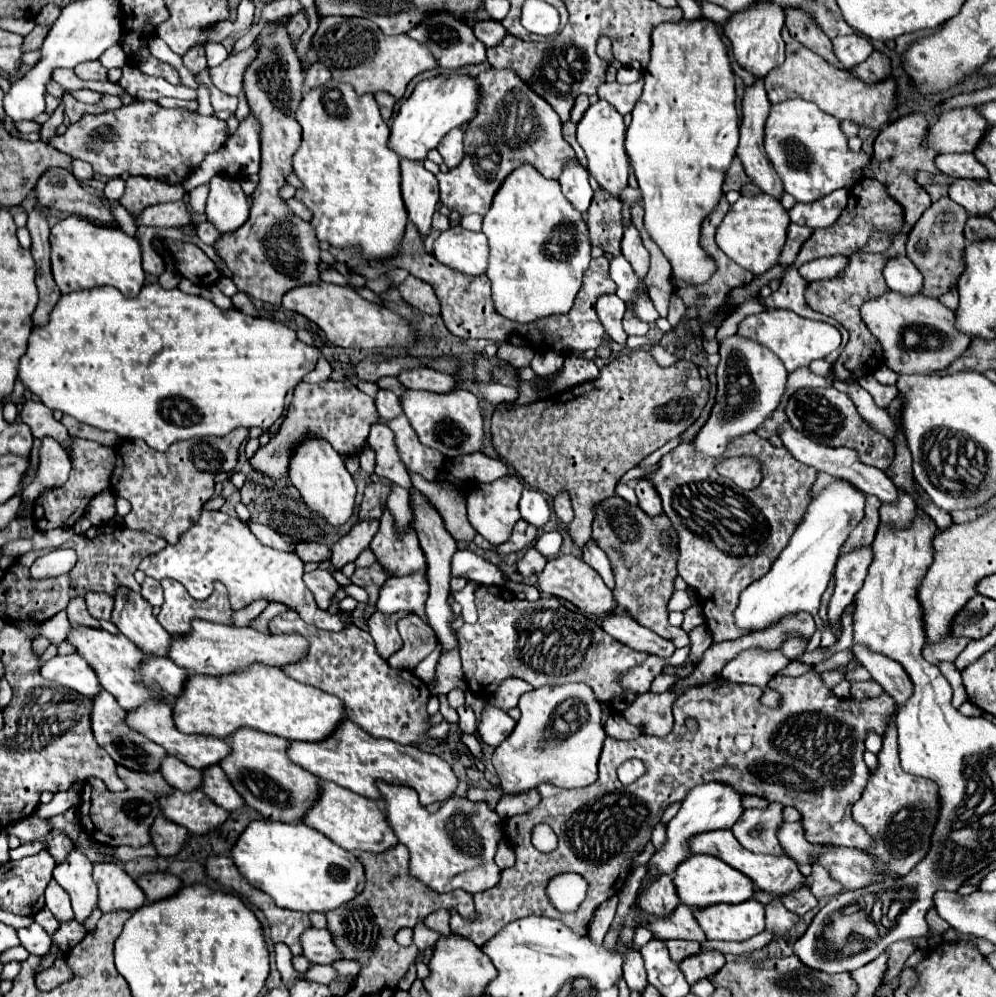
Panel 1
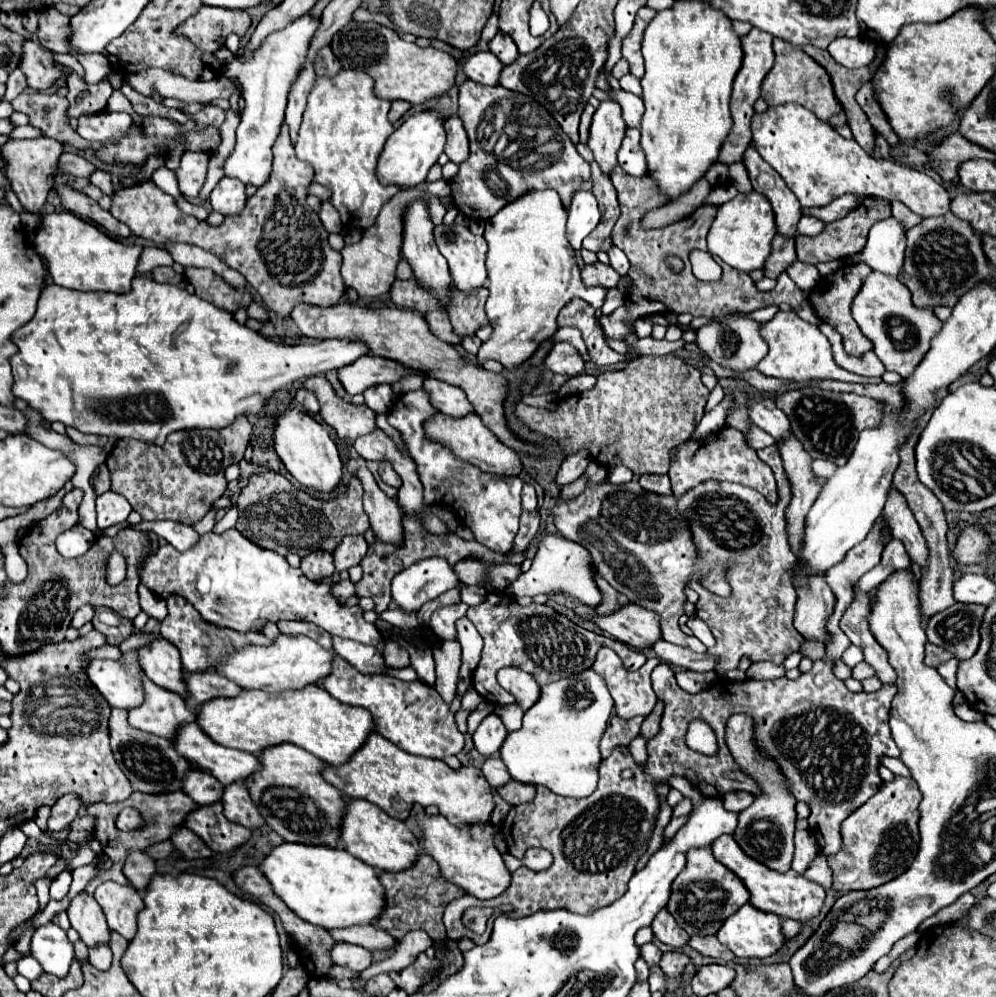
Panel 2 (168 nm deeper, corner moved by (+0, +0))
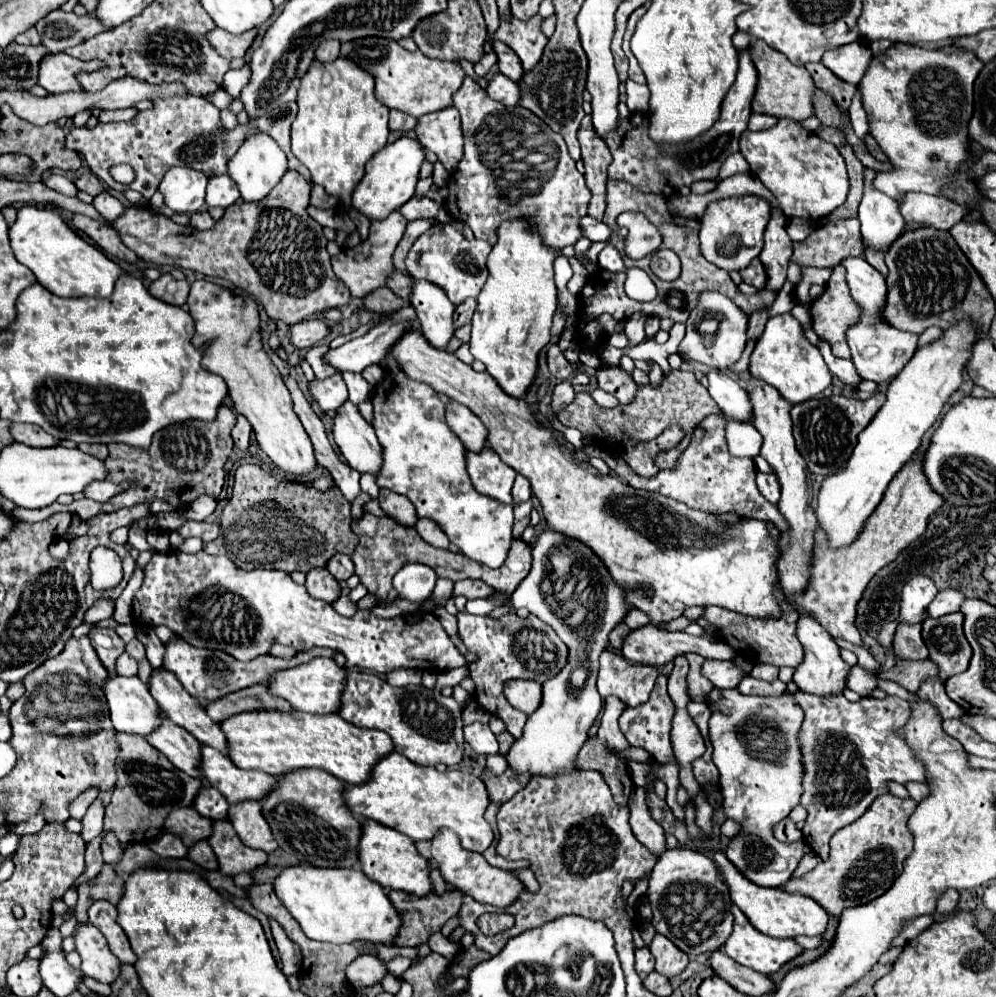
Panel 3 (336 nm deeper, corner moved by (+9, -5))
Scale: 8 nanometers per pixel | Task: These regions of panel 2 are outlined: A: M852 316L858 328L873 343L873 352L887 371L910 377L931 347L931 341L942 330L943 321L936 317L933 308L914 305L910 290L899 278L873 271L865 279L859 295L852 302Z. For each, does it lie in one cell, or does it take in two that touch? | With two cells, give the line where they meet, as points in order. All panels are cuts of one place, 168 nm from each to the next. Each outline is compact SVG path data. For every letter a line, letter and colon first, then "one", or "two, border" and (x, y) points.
A: one

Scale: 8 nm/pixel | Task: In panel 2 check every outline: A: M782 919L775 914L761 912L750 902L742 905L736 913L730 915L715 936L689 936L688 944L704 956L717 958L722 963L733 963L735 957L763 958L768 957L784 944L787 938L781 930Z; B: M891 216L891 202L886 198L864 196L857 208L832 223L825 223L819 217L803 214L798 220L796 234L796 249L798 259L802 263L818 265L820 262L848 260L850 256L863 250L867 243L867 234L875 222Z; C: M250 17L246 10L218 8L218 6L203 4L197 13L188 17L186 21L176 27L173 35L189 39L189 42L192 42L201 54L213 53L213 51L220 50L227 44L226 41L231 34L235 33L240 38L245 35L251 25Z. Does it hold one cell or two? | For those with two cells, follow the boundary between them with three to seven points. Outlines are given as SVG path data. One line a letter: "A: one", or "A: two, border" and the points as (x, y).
A: two, border (714, 936), (725, 946), (735, 956)
B: two, border (827, 224), (818, 233), (812, 235), (797, 234)
C: one

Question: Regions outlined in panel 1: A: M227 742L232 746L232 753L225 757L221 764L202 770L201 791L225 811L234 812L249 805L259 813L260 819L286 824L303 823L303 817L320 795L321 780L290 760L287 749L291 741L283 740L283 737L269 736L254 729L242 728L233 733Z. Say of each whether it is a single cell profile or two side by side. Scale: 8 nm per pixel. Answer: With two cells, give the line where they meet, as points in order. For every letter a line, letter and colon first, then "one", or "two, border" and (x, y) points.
A: two, border (219, 765), (231, 785), (245, 804)

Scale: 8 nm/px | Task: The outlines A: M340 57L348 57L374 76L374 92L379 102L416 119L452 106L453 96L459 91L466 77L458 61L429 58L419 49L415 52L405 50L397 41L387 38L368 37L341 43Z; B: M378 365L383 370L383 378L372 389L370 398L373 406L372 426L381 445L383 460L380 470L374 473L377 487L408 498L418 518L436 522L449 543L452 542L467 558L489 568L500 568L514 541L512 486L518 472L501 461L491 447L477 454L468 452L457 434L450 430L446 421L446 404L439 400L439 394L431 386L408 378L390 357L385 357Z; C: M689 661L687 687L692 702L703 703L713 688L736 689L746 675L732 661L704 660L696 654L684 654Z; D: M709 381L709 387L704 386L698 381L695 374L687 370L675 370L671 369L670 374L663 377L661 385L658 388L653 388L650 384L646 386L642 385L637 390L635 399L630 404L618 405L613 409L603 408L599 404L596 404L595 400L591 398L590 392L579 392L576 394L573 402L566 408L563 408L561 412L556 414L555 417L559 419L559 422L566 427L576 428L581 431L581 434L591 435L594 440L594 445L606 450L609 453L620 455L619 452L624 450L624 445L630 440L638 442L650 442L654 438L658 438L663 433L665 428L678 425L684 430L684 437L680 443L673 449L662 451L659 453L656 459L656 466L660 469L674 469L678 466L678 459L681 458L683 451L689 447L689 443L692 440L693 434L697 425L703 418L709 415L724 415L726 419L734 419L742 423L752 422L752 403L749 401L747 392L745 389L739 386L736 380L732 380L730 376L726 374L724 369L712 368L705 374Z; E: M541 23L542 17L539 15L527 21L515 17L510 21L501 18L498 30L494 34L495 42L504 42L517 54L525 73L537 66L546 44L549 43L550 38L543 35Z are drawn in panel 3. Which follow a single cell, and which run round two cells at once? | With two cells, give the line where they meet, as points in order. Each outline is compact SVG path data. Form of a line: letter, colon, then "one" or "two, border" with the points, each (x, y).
A: one
B: two, border (467, 451), (465, 455), (465, 468), (472, 485), (480, 493), (503, 504), (512, 506)
C: two, border (705, 660), (702, 664), (701, 672), (714, 687)
D: two, border (708, 388), (708, 394), (724, 414)
E: one

